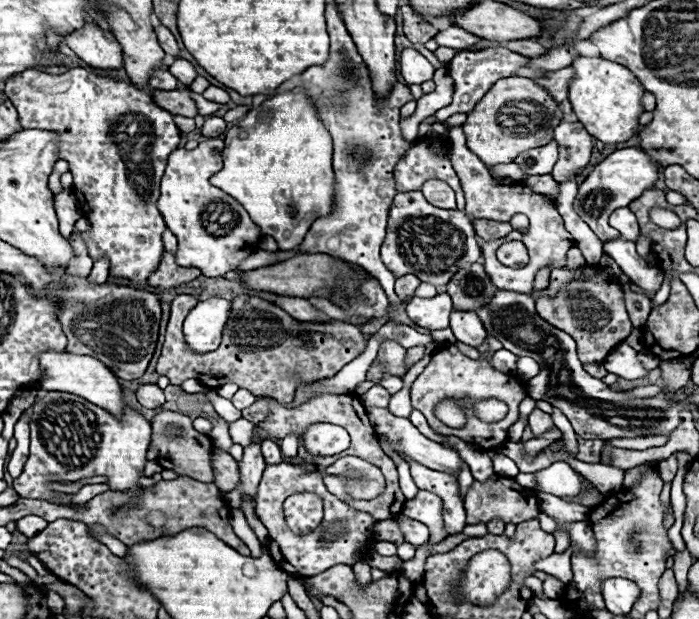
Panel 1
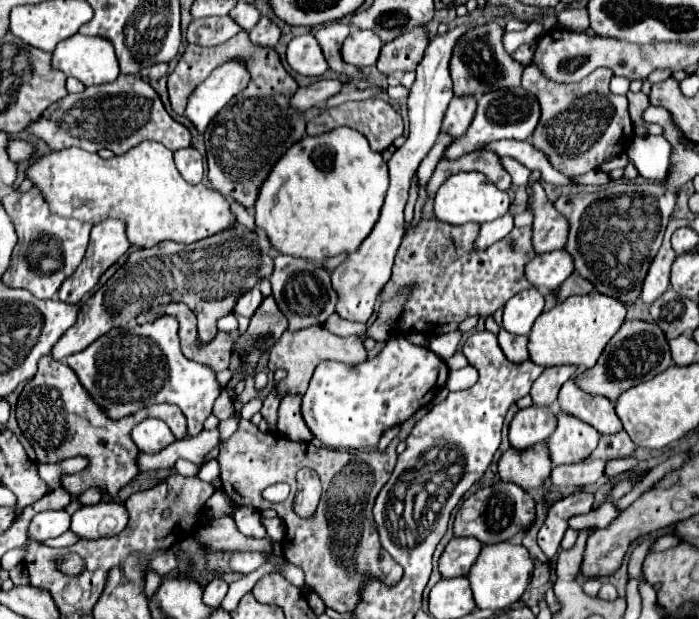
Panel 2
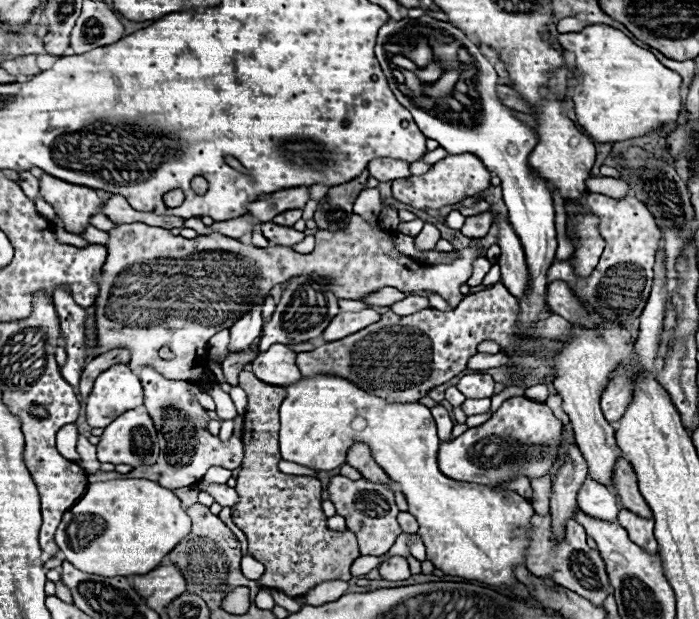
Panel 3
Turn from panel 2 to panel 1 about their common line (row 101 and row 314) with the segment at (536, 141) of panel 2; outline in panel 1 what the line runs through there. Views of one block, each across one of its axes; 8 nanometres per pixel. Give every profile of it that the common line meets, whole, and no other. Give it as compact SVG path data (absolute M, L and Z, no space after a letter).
M596 268L596 274L588 280L566 284L556 294L556 298L536 300L536 312L540 314L540 318L550 322L558 330L564 330L576 340L578 358L582 364L602 364L612 348L624 342L632 330L624 306L622 286L614 278L608 278L608 274L600 274L600 270L602 268Z

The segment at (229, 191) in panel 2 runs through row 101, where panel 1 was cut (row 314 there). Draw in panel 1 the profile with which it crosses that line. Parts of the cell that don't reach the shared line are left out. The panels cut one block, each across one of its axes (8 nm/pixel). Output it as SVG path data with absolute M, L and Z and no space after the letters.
M178 294L172 300L166 328L166 342L156 366L160 376L168 376L170 384L180 386L188 378L196 378L208 388L218 388L226 382L234 382L254 396L270 396L278 402L290 402L294 388L300 382L314 382L332 378L348 362L366 350L366 336L358 326L346 322L314 324L298 322L280 306L270 304L256 296L238 296L232 300L230 320L222 334L220 348L214 352L190 352L183 334L183 322L198 300L186 294Z

